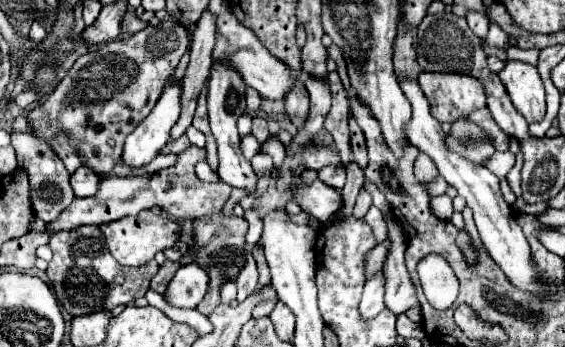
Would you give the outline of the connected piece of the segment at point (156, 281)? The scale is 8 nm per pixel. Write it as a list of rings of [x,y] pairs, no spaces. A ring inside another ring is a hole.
[[[165,261],[165,263],[159,267],[157,275],[153,277],[153,281],[151,281],[151,289],[153,289],[153,291],[157,291],[159,295],[163,295],[163,293],[165,293],[165,285],[171,281],[171,277],[173,277],[173,273],[175,273],[177,269],[179,269],[179,265],[177,265],[177,263]]]

